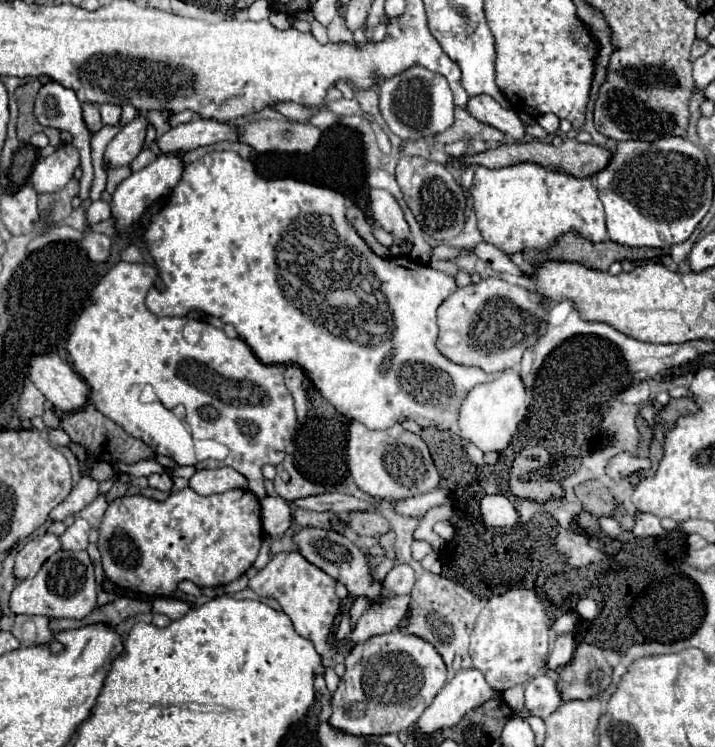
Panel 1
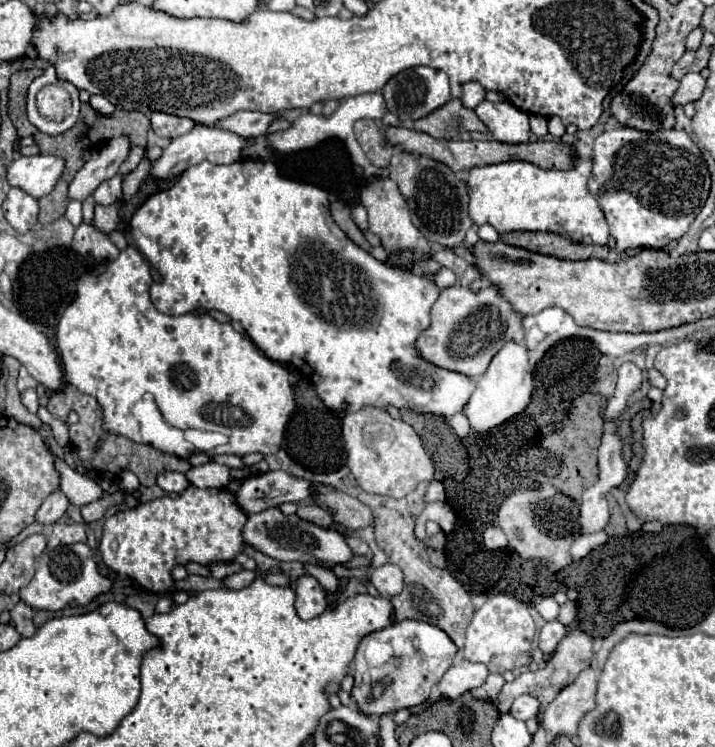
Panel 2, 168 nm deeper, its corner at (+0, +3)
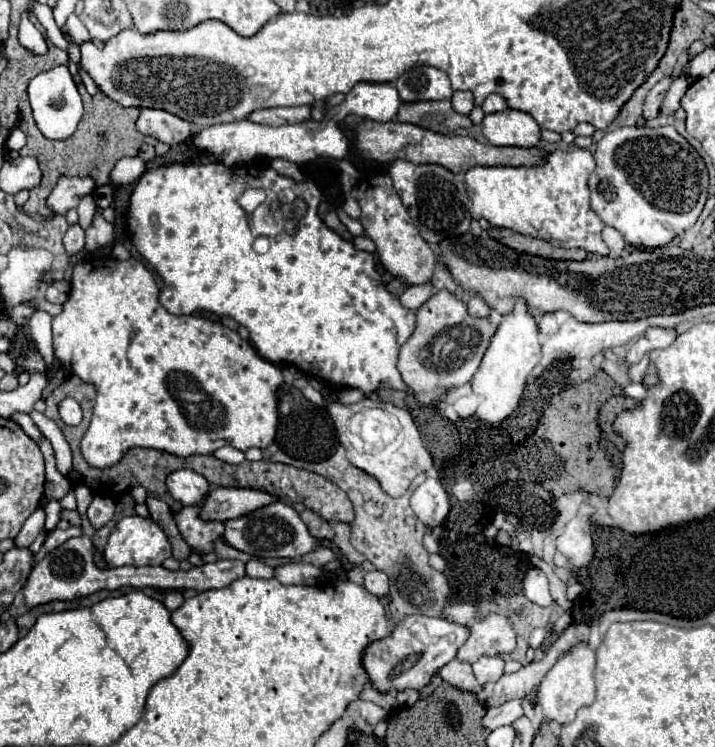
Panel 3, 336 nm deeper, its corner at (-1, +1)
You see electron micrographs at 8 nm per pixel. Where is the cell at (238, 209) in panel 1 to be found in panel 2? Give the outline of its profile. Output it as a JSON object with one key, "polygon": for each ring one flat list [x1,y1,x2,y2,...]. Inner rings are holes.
{"polygon":[[241,159,241,161,235,161,231,165,213,165,209,161,203,161,199,165,189,167,185,173,179,175,179,179,175,181,173,187,149,195,147,201,135,211,135,215,131,219,131,237,137,245,137,249,145,255,145,259,161,273,161,281,154,282,149,290,153,305,161,313,185,315,185,313,195,311,195,309,223,311,225,315,229,315,231,319,239,321,245,327,245,333,261,349,261,353,265,353,269,359,273,359,277,363,293,365,303,375,307,375,315,383,317,395,321,397,321,401,329,409,343,411,343,401,345,401,347,403,347,409,345,409,347,413,349,411,359,411,365,405,381,407,381,409,387,409,387,405,395,405,397,409,407,407,411,411,417,411,417,413,435,413,435,415,441,415,441,417,451,417,451,415,455,415,463,409,463,405,467,403,469,395,475,389,475,381,471,377,455,373,455,371,439,369,439,367,427,363,415,351,415,341,429,327,429,311,431,311,433,303,437,301,437,297,441,293,433,283,433,275,417,277,411,271,387,267,385,263,377,261,375,257,371,257,361,247,353,245,353,241,337,227,337,223,333,221,333,217,329,213,327,191,323,191,315,185,307,185,307,183,299,183,299,181,283,177,273,161]]}

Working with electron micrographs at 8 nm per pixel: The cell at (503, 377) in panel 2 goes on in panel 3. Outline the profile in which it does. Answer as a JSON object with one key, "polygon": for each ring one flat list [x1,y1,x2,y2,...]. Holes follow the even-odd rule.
{"polygon":[[518,299,514,311,500,321,496,335,490,341,490,347,480,363,478,373,472,379,472,391,478,395,480,403,476,409,476,417,486,423,502,423,510,417,524,399,526,379,532,373,534,365,540,359,540,343,538,343,538,327,532,315,526,313,524,299]]}

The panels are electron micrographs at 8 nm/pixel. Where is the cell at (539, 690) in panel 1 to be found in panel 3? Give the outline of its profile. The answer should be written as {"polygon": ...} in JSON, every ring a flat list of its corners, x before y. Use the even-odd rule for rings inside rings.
{"polygon":[[510,699,502,707,490,707,488,713,484,715,482,723,488,729,496,729,496,727,502,727,502,725,512,725,522,715,524,715,522,701,520,699]]}

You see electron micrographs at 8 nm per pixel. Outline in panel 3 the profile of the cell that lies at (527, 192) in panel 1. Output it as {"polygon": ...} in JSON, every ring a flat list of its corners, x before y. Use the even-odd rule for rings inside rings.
{"polygon":[[588,149,554,151,542,167,472,167,466,187,472,201,470,215,486,219,492,227,504,227,522,235,546,239,556,247,580,247,592,255,608,255,602,241,604,223,590,205,588,177,596,163]]}

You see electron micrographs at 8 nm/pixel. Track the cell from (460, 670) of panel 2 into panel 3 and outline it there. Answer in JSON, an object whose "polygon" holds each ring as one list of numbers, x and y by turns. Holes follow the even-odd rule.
{"polygon":[[482,657,476,663,472,663,474,675,478,679,478,683,486,685,486,683,494,683,502,677,502,669,504,669,504,659,502,657]]}

